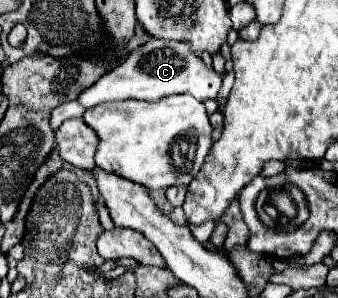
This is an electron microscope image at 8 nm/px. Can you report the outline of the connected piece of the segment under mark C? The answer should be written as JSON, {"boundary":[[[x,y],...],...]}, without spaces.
{"boundary":[[[151,38],[147,44],[133,50],[125,62],[121,62],[111,72],[103,74],[93,86],[79,94],[79,104],[83,108],[93,108],[101,102],[111,100],[159,100],[171,94],[191,94],[197,100],[215,98],[221,88],[223,76],[215,72],[211,66],[205,66],[203,60],[191,50],[189,42],[175,42],[175,40],[155,40]]]}

